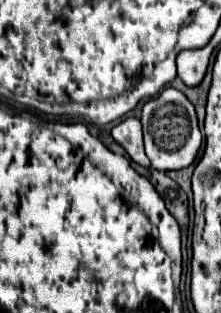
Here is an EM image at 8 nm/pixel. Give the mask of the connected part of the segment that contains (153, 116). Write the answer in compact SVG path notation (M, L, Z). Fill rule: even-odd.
M167 86L159 92L159 96L145 102L141 112L143 122L143 138L145 138L145 154L151 160L151 166L155 170L181 170L195 162L199 148L203 144L203 136L199 132L199 120L195 106L187 100L187 96Z

